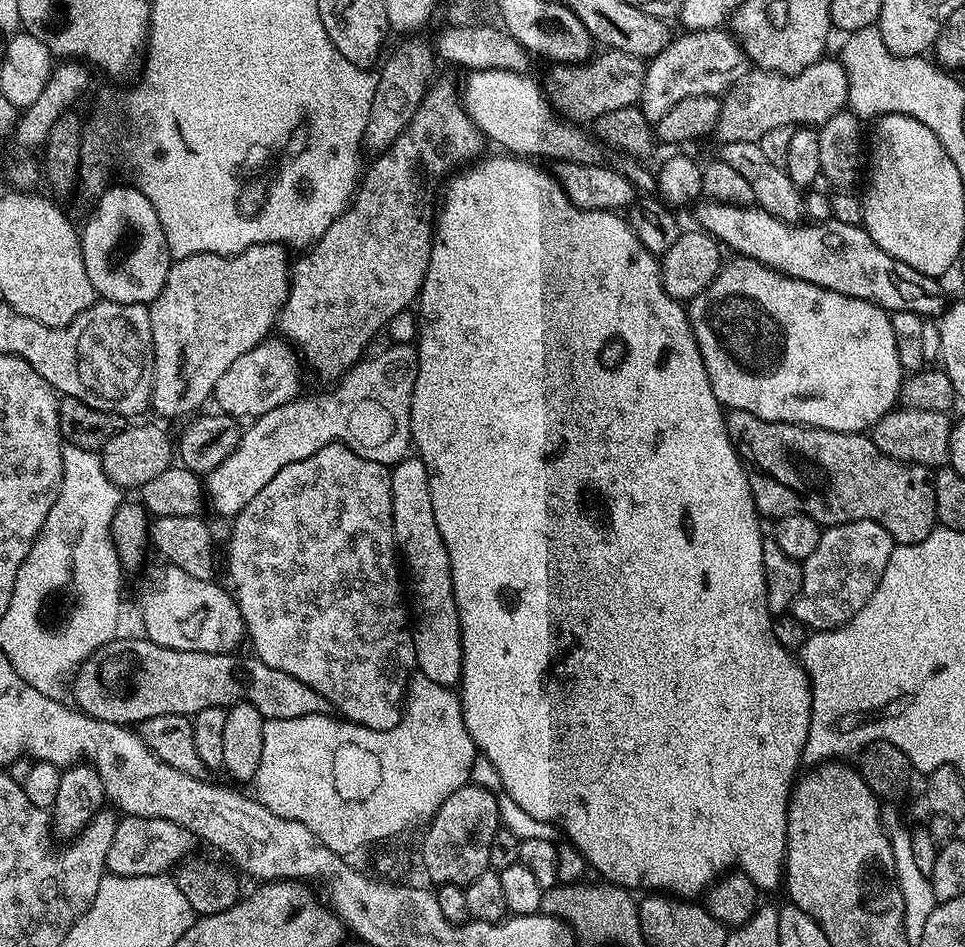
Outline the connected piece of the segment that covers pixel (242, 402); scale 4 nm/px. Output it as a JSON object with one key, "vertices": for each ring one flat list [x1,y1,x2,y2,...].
{"vertices":[[269,338,264,340,258,346,253,348,247,354,242,354,218,378,218,383,213,392,214,404,223,415,233,416,239,420,256,419,262,414,269,413,270,410,277,409,280,405,286,405,290,401,299,397,300,390,300,362,297,353,293,350,292,346,280,338]]}

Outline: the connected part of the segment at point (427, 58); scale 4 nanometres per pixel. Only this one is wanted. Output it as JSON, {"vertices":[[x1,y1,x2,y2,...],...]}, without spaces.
{"vertices":[[410,38,406,44,400,44,392,52,388,61,383,61,384,69,378,72,376,93,370,110,370,118,366,124,363,147,373,148,373,153,379,154,389,148,403,132,408,131,408,123,414,118,418,106,423,104,428,95,430,81,433,79,432,67,438,64,438,57,433,45,424,40]]}

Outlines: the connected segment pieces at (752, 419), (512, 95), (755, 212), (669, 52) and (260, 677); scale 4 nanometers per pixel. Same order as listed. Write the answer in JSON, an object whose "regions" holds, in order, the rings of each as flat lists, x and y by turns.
{"regions":[[[731,410,725,415,724,421,726,422,726,430,728,431,730,442,736,447,736,453,740,455,740,461,744,464,744,471,748,474,748,485,756,503,756,510,761,517,768,518,768,516,772,516,771,518,779,518,789,516,795,512,801,512,807,516,814,517,821,526,869,520,870,522,878,522,878,526,886,529,892,535,892,539,896,544,922,542,922,538,929,536,932,529,937,527,936,491,932,485,933,473,929,469,923,468,920,464,904,464,900,460,895,460,886,454,882,454,878,450,878,446,874,446,871,435,859,432,831,432,825,428,811,428,809,424,783,424,773,420,760,420,746,410]],[[482,70,481,72,469,71,462,84,462,103,464,111,469,118,476,123,480,135,492,140,496,144,501,144,505,153,517,158,540,158,536,156,546,156,551,162,565,160,571,164,598,164,601,163,601,145,595,135,587,136,585,129,581,125,572,123,571,120,561,118,554,111,548,102,543,89,539,83,531,80,531,75,521,72,511,72,510,70]],[[716,200,697,203,694,211,700,223,697,225,725,249,733,248,736,251,733,253,762,262,784,276,793,276,850,298,869,300,889,314,916,312,925,318,936,318,945,310,941,281,886,254,861,225,847,225,833,219,787,224,761,208,720,204]],[[718,27,707,28,698,32,687,31,683,35,677,40,675,37,668,47,647,61,638,107,648,121,660,120,662,114,667,114,673,106,678,106,678,102,682,102,682,98,694,98,695,96,723,97,724,93,738,82,738,78,742,78,750,70,749,58,731,31]],[[117,638,111,644,104,645,99,652,96,652,88,660,85,660,79,668,76,669,70,680,70,692,72,688,72,696,75,707,79,711,85,712,87,716,98,718,102,722,114,722,115,724,123,724,125,726,136,726,150,718,158,718,162,714,178,714,179,716,194,717,202,710,207,708,223,708,225,710,232,708,236,704,252,704,254,710,258,710,258,714,262,714,265,720,281,720,282,718,302,718,303,716,318,716,329,711,330,705,326,698,322,698,310,686,306,686,306,682,298,682,298,678,293,678,291,674,284,673,283,670,274,670,274,666,266,666,266,662,257,660,255,655,240,656,241,654,233,654,230,652,191,652,190,650,174,650,166,646,158,646,147,638,139,638,140,640,123,640]]]}

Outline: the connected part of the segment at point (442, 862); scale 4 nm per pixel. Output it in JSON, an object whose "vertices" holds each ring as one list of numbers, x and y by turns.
{"vertices":[[470,782,451,792,436,815,427,821,428,833,420,856,433,885,453,884,464,888,478,874,489,871,490,846,494,843,494,834,502,827,496,797,495,793]]}

